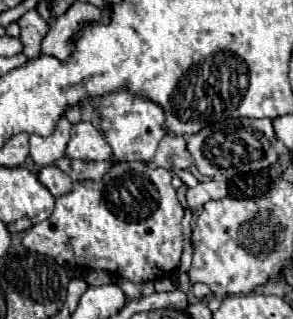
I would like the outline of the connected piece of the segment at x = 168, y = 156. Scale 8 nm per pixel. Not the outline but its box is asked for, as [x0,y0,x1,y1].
[145,134,193,170]

